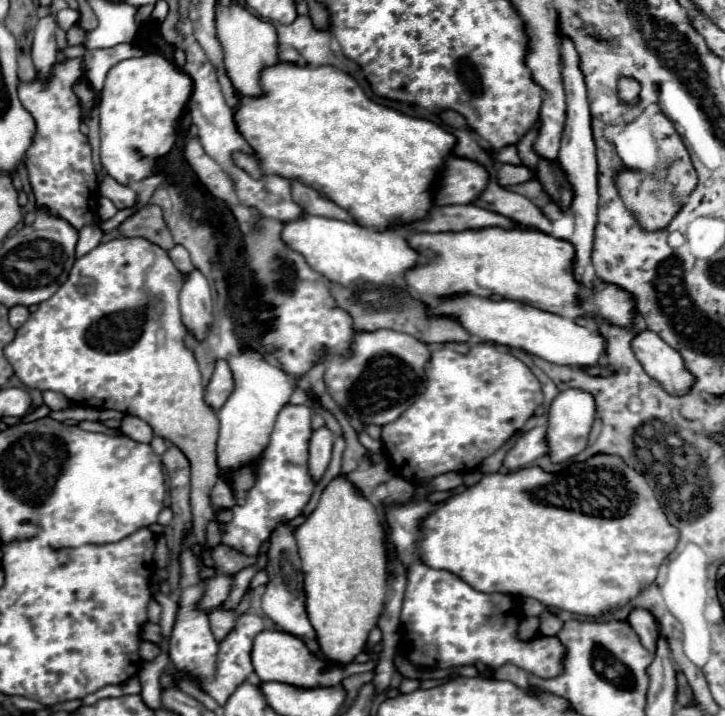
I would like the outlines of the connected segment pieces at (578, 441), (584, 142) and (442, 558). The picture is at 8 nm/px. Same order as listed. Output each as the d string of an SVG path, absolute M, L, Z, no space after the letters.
M566 388L554 398L548 414L548 454L552 462L566 462L568 458L580 454L586 448L594 418L596 402L590 392L584 392L580 388Z
M558 36L558 44L560 44L560 58L562 58L566 104L568 104L568 116L566 116L566 126L564 126L564 134L562 134L562 146L558 152L558 162L574 188L572 214L576 216L576 232L570 238L570 242L576 248L574 274L582 284L592 286L592 284L596 284L596 274L594 274L594 268L590 262L590 254L592 254L596 206L598 206L598 168L596 168L596 148L594 148L594 138L592 138L592 116L590 116L588 92L586 92L584 74L580 70L580 56L576 52L576 46L568 36Z
M596 454L596 456L588 458L586 462L574 462L568 466L568 470L562 470L556 474L544 472L540 466L522 468L522 470L516 470L510 474L484 474L478 484L474 484L474 486L466 488L462 494L456 494L454 498L446 500L446 504L442 508L432 512L422 522L422 532L424 532L424 538L418 544L418 556L424 564L428 564L432 568L454 572L456 576L460 576L462 580L466 580L470 586L474 586L480 592L508 592L508 594L514 594L520 598L536 598L550 608L568 610L572 614L590 616L590 618L598 618L600 614L604 614L608 610L612 612L612 610L624 608L644 588L648 588L656 580L658 566L676 548L678 538L680 538L678 528L668 522L658 498L654 496L654 490L648 486L644 474L640 474L632 466L626 466L626 462L622 462L622 458L612 456L612 454Z

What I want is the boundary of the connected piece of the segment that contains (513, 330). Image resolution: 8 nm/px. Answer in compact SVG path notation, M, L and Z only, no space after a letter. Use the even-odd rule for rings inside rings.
M458 296L458 298L444 298L438 302L432 314L450 314L454 316L470 334L478 336L486 344L504 344L510 348L526 350L534 356L540 356L554 364L568 364L568 366L596 366L604 358L606 338L600 332L592 332L586 326L578 326L574 320L538 310L534 306L500 300L492 302L480 296Z

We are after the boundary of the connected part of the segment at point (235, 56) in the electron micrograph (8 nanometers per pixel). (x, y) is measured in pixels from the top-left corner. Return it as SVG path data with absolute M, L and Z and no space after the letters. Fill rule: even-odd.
M222 2L222 4L216 4L216 32L224 48L224 66L234 88L242 92L242 96L250 96L250 98L262 96L264 94L260 86L262 70L268 66L280 64L276 28L270 22L260 20L254 12L250 12L246 6L238 2L234 4Z

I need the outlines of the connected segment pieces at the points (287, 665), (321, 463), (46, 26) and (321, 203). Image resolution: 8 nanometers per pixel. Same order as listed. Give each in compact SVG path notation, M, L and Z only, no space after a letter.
M262 630L262 634L258 634L258 638L254 638L252 664L254 664L254 672L260 678L260 682L278 680L278 682L286 682L292 686L300 686L300 688L316 688L316 686L336 686L352 674L373 671L377 666L377 661L350 662L346 666L330 664L330 662L324 662L322 658L318 658L316 654L312 654L298 636L282 632L282 630Z
M318 428L314 430L312 438L310 438L310 474L312 478L318 482L322 478L322 474L326 472L328 464L330 464L330 456L332 456L332 442L334 442L334 434L328 428Z
M44 16L36 24L36 34L34 34L34 44L32 44L32 58L34 66L38 68L38 76L46 78L50 74L50 68L56 64L56 18L54 16Z
M293 180L291 190L293 200L304 208L306 214L316 214L316 216L326 216L326 218L338 218L338 220L352 222L352 218L346 210L342 210L340 206L330 202L326 196L322 196L320 192L316 192L314 188L306 186L299 180Z

